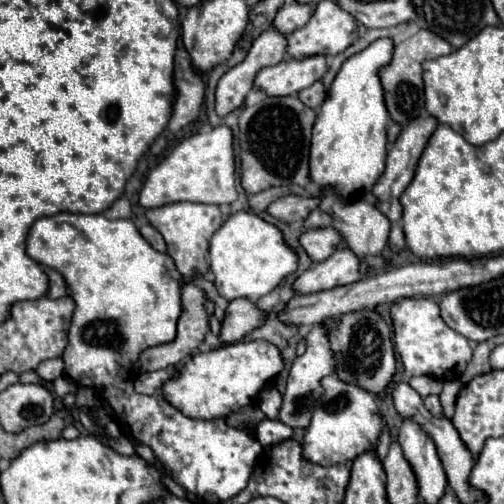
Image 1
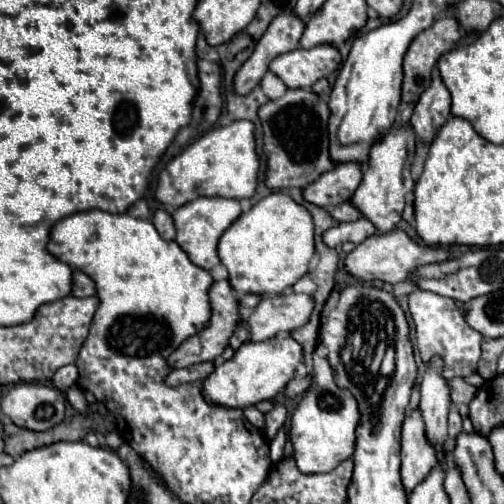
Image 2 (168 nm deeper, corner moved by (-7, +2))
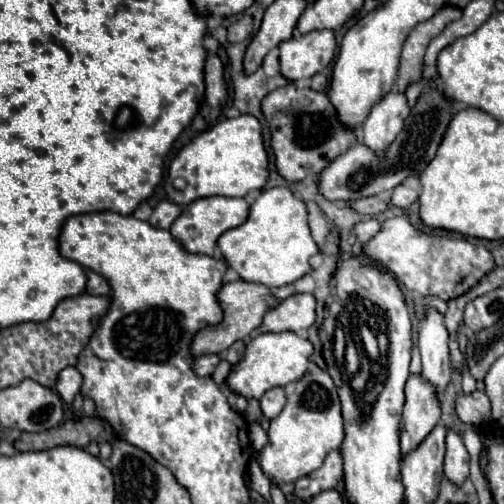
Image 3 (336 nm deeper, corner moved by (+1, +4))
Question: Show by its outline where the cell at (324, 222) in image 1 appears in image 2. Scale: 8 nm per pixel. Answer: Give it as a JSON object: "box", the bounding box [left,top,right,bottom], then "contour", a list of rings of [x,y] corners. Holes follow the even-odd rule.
{"box":[330,202,362,222],"contour":[[[344,202],[344,204],[336,206],[330,214],[332,214],[338,222],[352,222],[352,220],[362,218],[360,210],[356,210],[356,206],[352,206],[352,202]]]}

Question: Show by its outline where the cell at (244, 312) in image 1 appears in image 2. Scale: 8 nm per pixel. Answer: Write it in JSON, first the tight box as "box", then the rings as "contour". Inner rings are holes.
{"box":[246,294,314,340],"contour":[[[282,294],[282,296],[274,296],[274,298],[264,296],[246,322],[250,326],[252,340],[270,340],[276,334],[290,334],[292,330],[308,324],[312,310],[314,310],[314,298],[308,294],[288,294],[288,296]]]}

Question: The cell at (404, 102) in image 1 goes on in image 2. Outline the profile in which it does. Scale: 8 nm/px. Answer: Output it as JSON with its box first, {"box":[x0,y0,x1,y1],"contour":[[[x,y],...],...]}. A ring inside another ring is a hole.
{"box":[402,16,462,102],"contour":[[[444,16],[434,22],[432,28],[422,30],[416,36],[404,56],[404,84],[402,84],[402,100],[418,102],[420,94],[430,86],[430,74],[436,60],[454,48],[454,44],[462,38],[460,22],[452,16]]]}

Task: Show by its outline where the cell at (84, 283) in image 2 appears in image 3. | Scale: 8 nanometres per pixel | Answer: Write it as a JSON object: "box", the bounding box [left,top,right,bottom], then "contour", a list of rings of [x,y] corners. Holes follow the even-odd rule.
{"box":[84,270,110,294],"contour":[[[84,270],[84,272],[86,272],[86,278],[88,278],[86,290],[84,290],[86,294],[108,294],[110,292],[110,286],[102,276],[98,276],[92,270]]]}

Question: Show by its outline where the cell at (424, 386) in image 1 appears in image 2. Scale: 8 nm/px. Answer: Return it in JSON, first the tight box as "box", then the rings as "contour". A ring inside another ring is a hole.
{"box":[450,378,476,416],"contour":[[[452,378],[450,380],[450,388],[452,388],[452,402],[456,404],[456,408],[460,410],[462,416],[468,416],[468,404],[472,402],[472,398],[476,396],[476,386],[468,384],[464,378]]]}

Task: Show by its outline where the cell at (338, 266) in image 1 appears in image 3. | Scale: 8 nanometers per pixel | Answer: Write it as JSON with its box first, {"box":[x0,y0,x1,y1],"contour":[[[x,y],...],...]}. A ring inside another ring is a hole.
{"box":[362,216,496,300],"contour":[[[406,216],[388,218],[380,232],[368,240],[362,248],[362,254],[374,264],[388,268],[408,290],[420,292],[422,296],[438,296],[442,300],[452,300],[466,290],[470,290],[484,274],[488,274],[496,264],[492,254],[484,246],[476,246],[466,238],[448,238],[448,236],[428,236],[418,232]]]}

